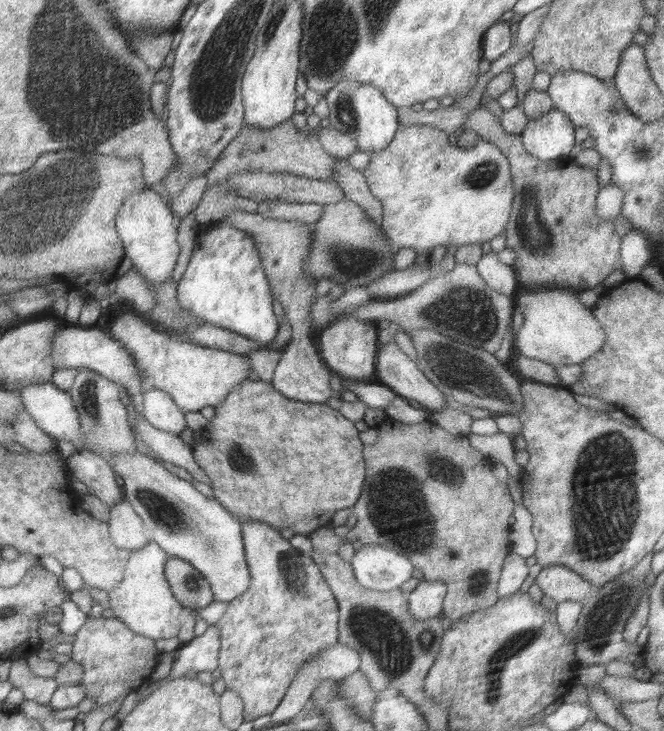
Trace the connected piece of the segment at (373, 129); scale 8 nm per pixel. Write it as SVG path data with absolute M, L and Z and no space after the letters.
M344 80L332 88L326 95L326 99L331 112L332 127L343 133L352 134L360 142L362 151L373 154L388 149L403 127L400 120L400 108L385 96L381 88L368 82Z

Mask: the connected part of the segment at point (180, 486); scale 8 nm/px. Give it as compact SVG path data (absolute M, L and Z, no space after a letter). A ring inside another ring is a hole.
M122 452L112 456L110 462L122 479L127 498L146 521L154 542L159 542L171 556L194 563L212 584L216 600L231 603L248 592L253 574L247 557L244 523L220 502L220 497L208 498L190 480L176 476L163 463L142 452Z

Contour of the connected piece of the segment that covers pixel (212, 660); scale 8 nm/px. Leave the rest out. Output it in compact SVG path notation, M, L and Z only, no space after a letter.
M214 624L193 641L185 643L178 650L178 661L172 671L172 678L188 676L194 672L216 672L221 668L221 650L223 647L222 630Z

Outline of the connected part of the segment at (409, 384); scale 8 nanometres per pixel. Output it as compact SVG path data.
M397 342L381 348L378 364L378 380L392 387L398 395L432 411L448 407L447 394L421 370L419 362L412 359Z

